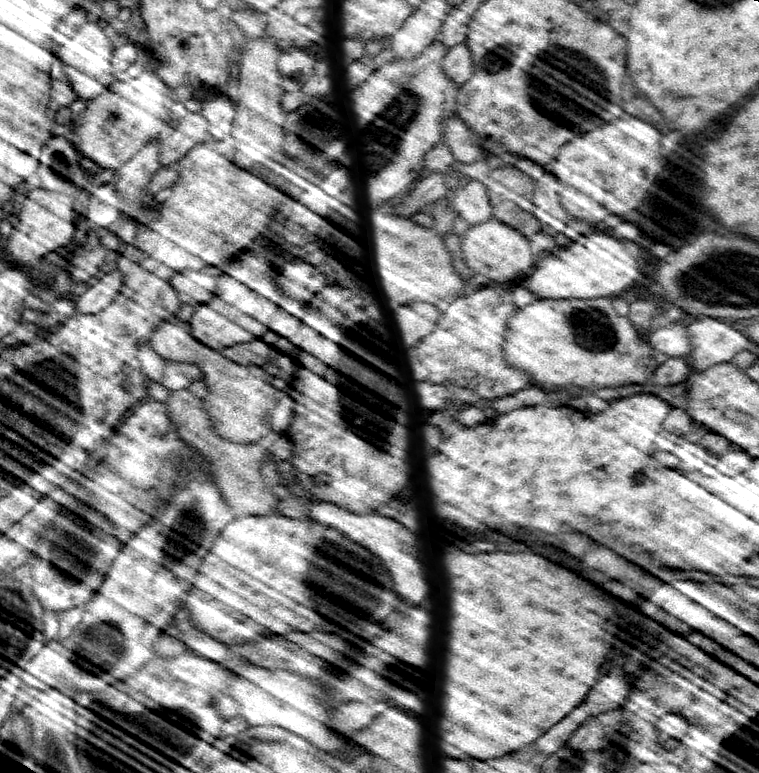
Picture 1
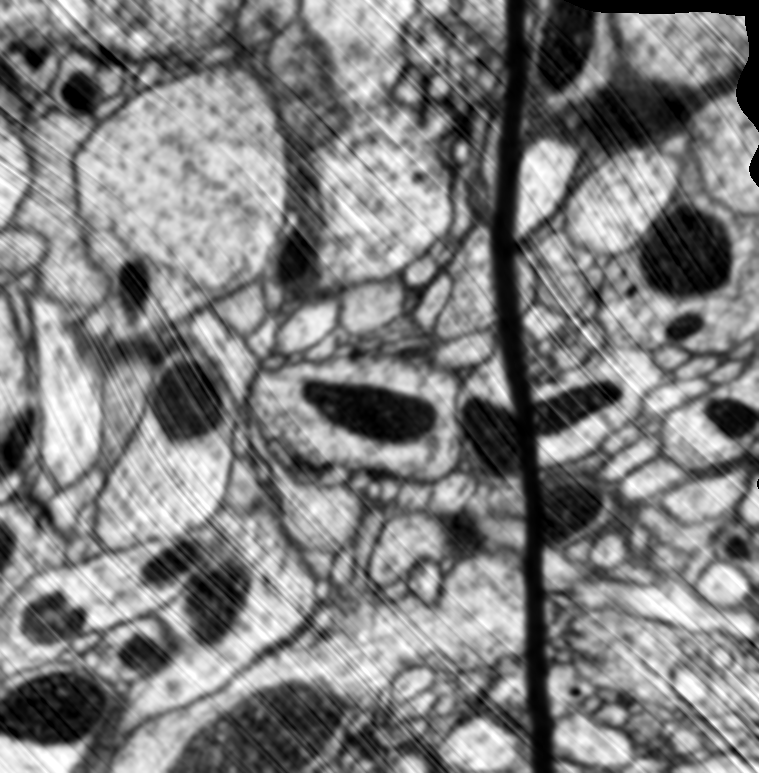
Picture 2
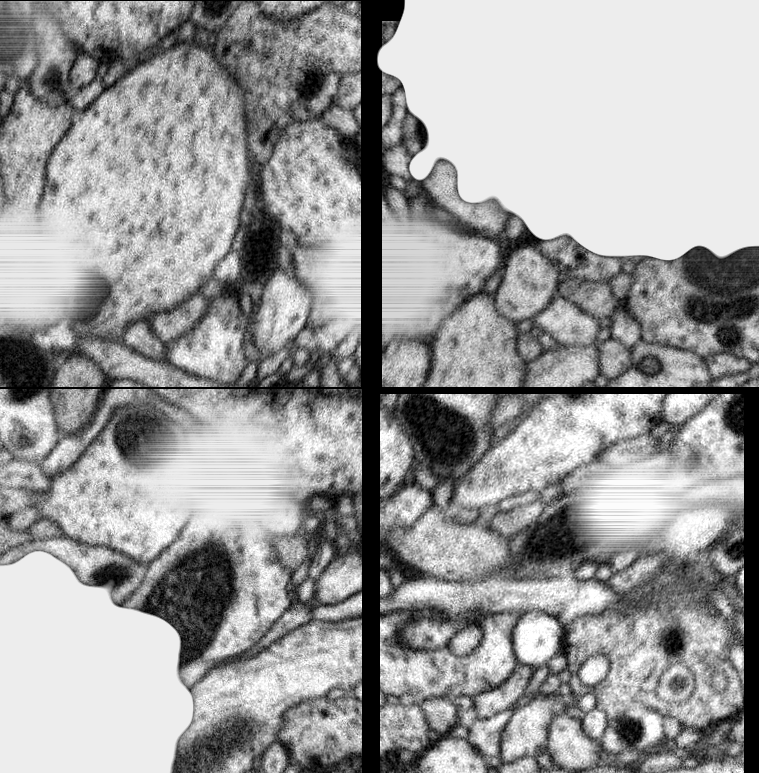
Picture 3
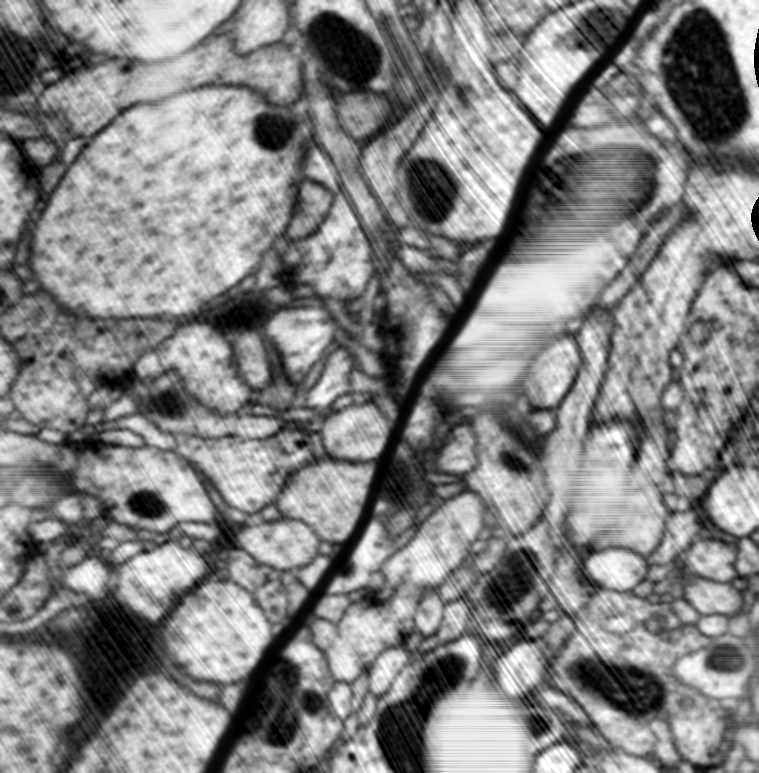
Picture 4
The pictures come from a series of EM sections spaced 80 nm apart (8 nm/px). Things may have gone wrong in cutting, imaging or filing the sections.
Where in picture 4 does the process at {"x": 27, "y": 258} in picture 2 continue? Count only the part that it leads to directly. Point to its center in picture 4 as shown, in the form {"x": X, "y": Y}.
{"x": 262, "y": 20}

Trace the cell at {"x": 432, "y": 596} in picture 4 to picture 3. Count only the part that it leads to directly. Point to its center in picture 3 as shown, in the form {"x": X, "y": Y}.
{"x": 627, "y": 452}

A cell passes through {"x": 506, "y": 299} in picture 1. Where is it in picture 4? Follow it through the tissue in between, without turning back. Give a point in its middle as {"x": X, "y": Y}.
{"x": 247, "y": 472}

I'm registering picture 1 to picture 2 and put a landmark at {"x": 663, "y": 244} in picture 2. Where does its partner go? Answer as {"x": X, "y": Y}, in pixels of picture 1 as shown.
{"x": 576, "y": 117}

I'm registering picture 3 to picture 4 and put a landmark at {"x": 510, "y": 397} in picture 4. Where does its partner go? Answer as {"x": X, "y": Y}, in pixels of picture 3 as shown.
{"x": 348, "y": 544}

